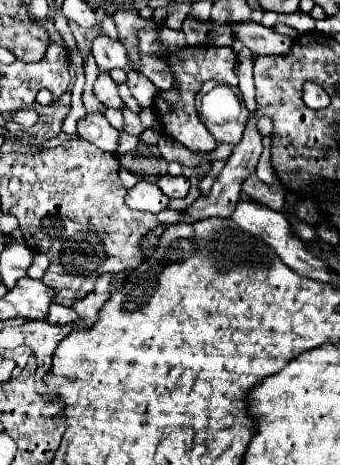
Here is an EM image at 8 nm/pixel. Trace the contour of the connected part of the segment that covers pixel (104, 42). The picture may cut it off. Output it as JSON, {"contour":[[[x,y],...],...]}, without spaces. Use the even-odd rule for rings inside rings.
{"contour":[[[99,34],[91,42],[91,52],[101,72],[109,72],[111,68],[121,68],[125,72],[133,70],[131,60],[119,40],[113,40],[105,34]]]}

